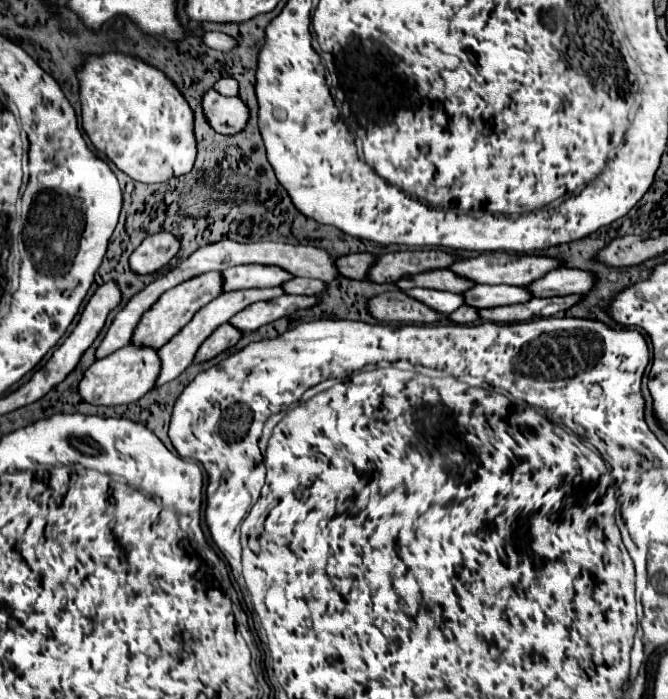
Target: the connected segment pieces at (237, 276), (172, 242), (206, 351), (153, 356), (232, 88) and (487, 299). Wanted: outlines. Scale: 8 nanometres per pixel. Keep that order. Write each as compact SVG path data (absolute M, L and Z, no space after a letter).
M243 264L233 266L223 272L225 286L223 290L241 290L241 288L271 288L281 286L285 280L291 280L295 276L289 276L289 272L277 268L277 266L263 266L263 264Z
M157 232L147 236L141 246L131 254L129 264L137 274L151 274L161 270L171 262L171 258L179 252L181 240L171 232Z
M221 324L221 328L217 328L217 332L213 332L213 336L209 336L209 340L205 340L205 344L201 344L195 362L205 362L225 350L229 350L231 346L235 346L241 340L243 332L239 328L233 328L233 324Z
M129 342L125 348L105 356L105 360L97 360L91 368L87 368L83 380L79 382L79 394L85 402L101 404L101 406L117 406L117 404L131 404L141 400L147 392L155 388L157 376L161 372L161 358L157 348L149 346L135 346Z
M221 78L219 82L215 82L213 86L217 92L221 92L223 96L239 96L239 82L235 78Z
M477 284L477 288L471 288L463 296L465 296L465 304L471 304L475 308L525 304L525 300L533 298L533 294L527 290L527 286L503 286L503 284L501 286Z

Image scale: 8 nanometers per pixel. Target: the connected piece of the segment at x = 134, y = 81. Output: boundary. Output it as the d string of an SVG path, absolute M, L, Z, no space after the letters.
M107 52L85 56L83 64L77 70L77 78L83 130L93 142L95 150L103 152L121 172L125 172L129 178L137 182L155 184L167 182L177 176L185 176L193 170L197 158L193 108L187 104L177 84L165 76L165 72L143 62L139 56Z

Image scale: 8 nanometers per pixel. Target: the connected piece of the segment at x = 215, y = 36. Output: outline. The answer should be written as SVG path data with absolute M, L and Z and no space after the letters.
M205 32L203 36L205 44L215 48L215 50L221 50L221 52L231 52L233 48L239 46L239 42L227 34L221 34L221 32Z

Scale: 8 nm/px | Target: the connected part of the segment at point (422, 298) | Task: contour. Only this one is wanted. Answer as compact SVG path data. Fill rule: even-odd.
M413 288L407 294L413 296L415 300L419 300L419 302L427 304L429 308L437 308L443 314L451 314L459 306L463 306L461 294L453 294L453 292L433 292L429 288Z

